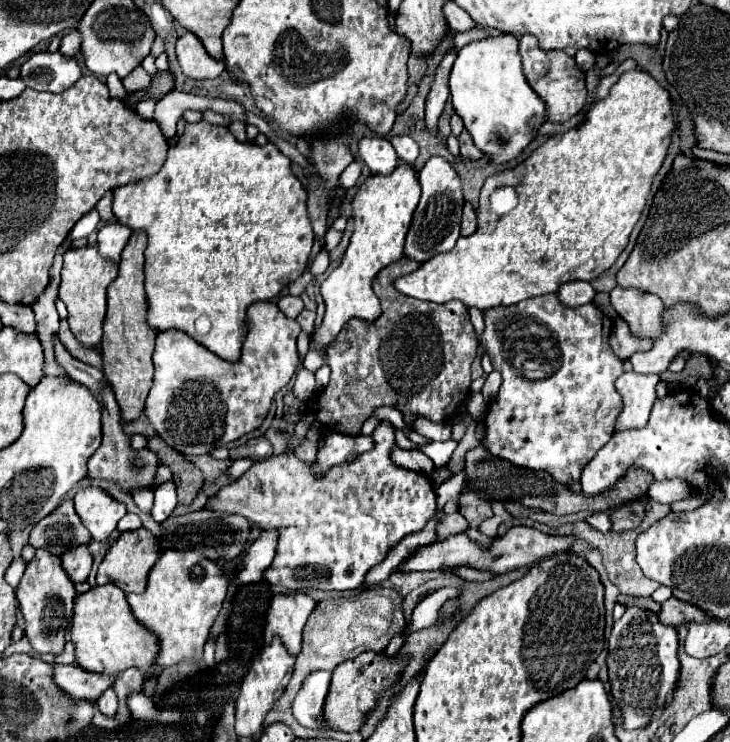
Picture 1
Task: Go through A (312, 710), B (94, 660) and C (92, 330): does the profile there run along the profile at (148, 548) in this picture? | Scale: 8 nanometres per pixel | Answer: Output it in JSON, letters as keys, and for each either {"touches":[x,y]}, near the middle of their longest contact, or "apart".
{"A":"apart","B":{"touches":[115,586]},"C":"apart"}

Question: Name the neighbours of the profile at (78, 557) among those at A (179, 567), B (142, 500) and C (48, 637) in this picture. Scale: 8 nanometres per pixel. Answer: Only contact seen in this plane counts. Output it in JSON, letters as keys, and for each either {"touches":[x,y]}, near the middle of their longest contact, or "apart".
{"A":"apart","B":"apart","C":{"touches":[65,571]}}

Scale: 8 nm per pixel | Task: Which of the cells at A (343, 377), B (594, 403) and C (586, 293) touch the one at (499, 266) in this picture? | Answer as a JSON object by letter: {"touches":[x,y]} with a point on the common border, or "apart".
{"A":{"touches":[423,299]},"B":{"touches":[519,302]},"C":{"touches":[571,280]}}

